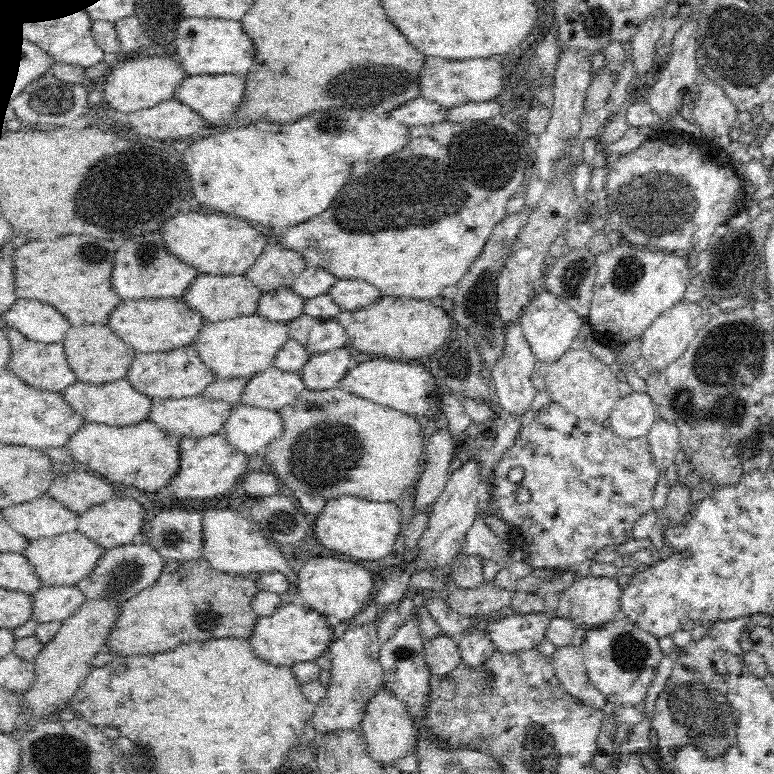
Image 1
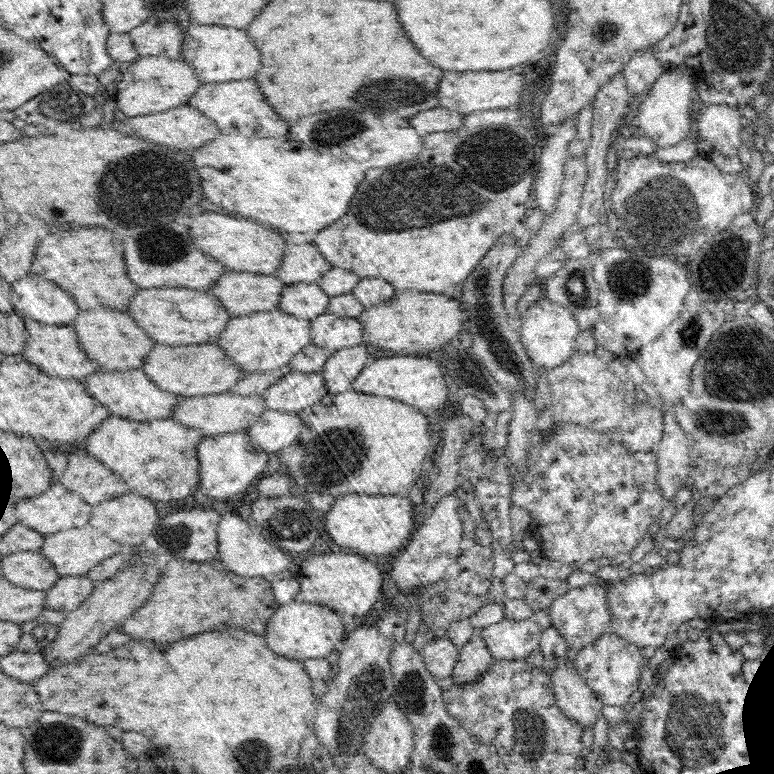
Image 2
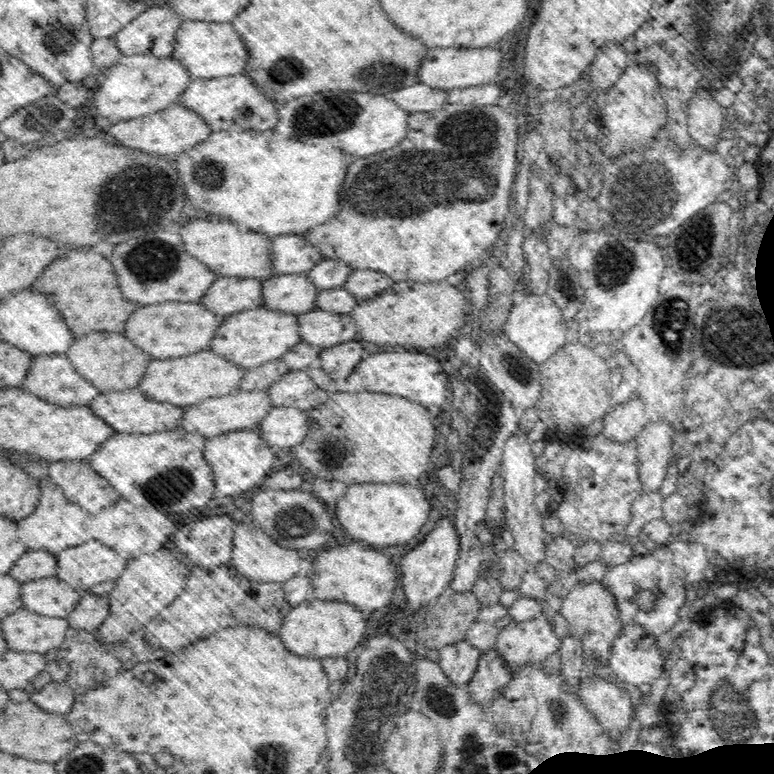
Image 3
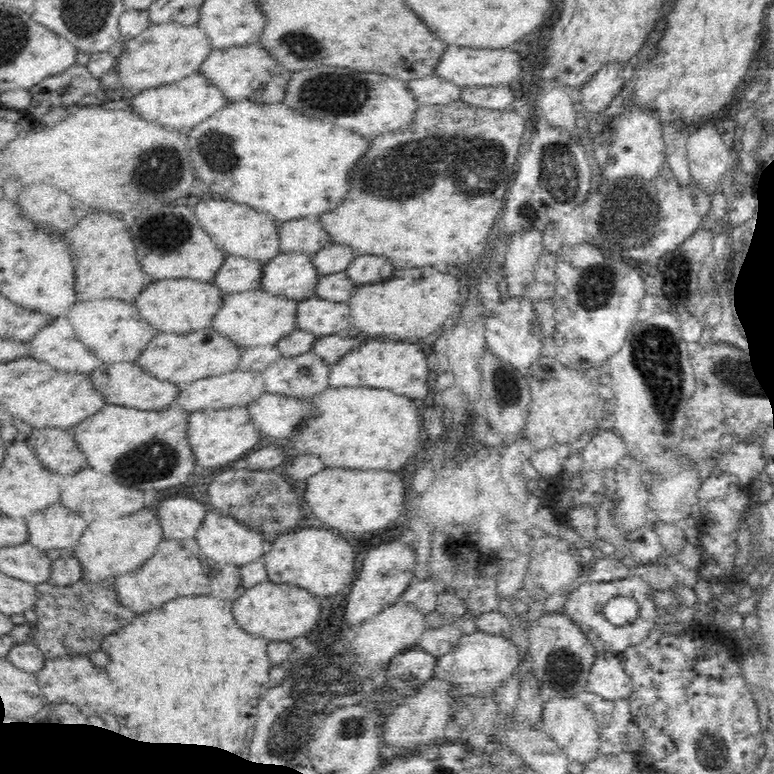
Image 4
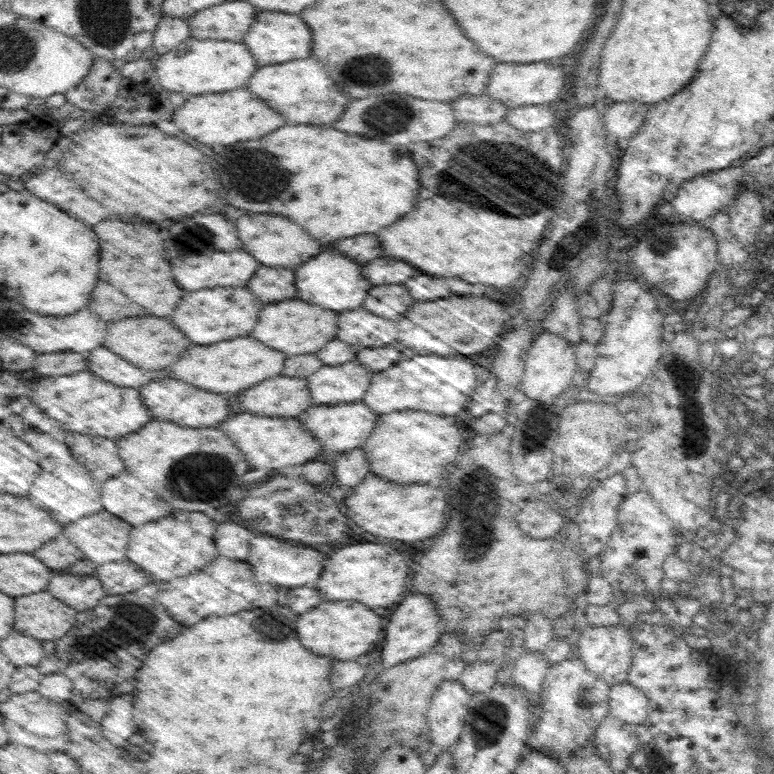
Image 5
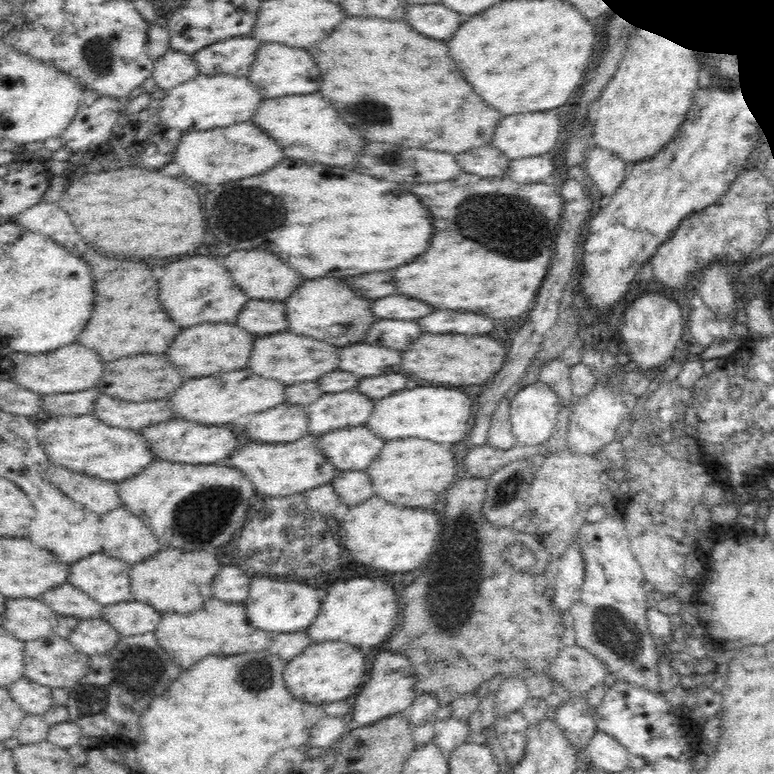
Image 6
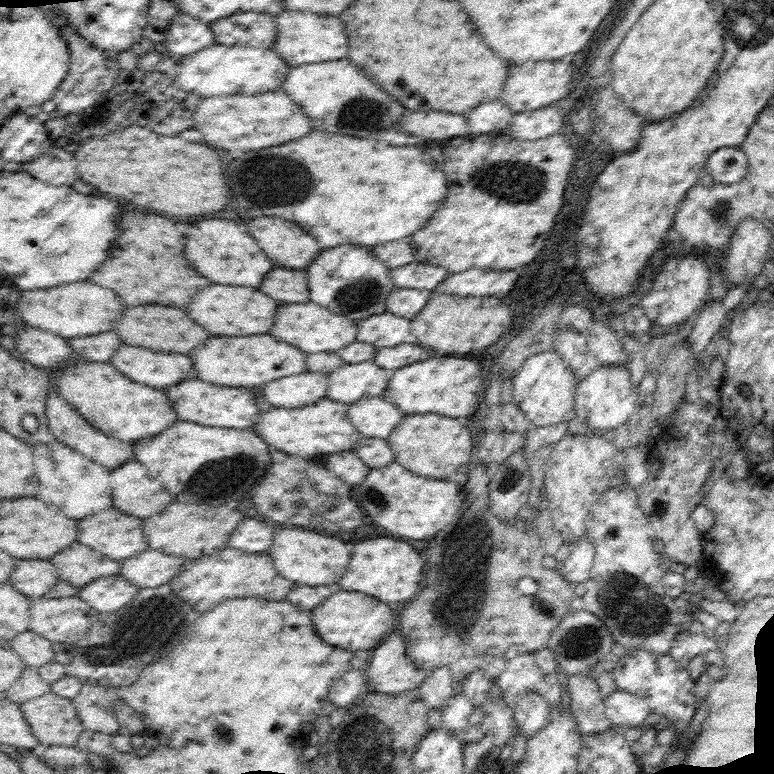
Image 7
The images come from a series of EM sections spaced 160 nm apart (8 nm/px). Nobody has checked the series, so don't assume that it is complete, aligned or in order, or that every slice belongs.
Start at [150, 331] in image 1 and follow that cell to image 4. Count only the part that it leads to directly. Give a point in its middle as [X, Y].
[174, 307]

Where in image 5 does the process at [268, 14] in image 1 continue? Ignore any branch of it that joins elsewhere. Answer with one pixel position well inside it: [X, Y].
[380, 20]

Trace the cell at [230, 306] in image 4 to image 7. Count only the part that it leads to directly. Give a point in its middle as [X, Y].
[310, 327]

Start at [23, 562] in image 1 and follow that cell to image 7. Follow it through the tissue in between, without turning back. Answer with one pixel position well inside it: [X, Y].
[107, 594]

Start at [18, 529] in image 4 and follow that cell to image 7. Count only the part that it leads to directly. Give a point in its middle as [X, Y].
[78, 565]

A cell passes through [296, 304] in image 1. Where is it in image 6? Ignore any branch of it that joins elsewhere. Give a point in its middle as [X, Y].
[324, 309]

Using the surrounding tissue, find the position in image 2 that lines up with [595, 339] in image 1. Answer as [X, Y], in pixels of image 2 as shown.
[597, 335]

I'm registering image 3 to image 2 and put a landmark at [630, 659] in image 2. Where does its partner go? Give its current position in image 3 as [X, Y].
[651, 633]

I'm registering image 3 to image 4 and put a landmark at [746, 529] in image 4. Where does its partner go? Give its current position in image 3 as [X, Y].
[761, 510]

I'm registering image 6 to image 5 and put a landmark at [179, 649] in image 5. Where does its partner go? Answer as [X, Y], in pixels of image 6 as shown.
[173, 698]

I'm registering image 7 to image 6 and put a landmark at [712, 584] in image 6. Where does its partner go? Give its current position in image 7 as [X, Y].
[729, 538]

